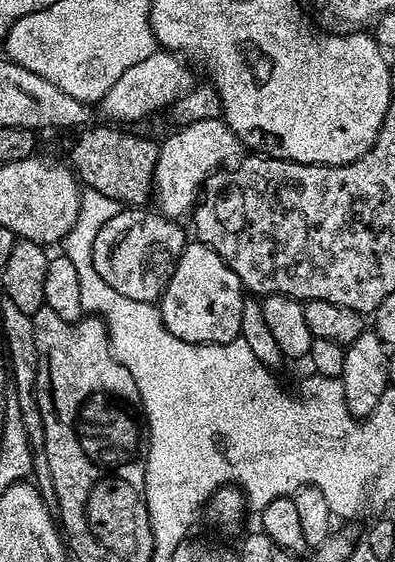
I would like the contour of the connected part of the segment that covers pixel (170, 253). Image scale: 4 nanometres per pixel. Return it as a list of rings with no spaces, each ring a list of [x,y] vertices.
[[[124,207],[121,208],[117,216],[107,220],[98,229],[93,240],[93,268],[101,280],[109,287],[116,289],[121,296],[126,296],[129,300],[137,300],[138,303],[153,304],[163,297],[163,292],[172,278],[173,270],[177,266],[181,252],[187,243],[180,223],[174,219],[166,218],[156,211],[144,207]]]

